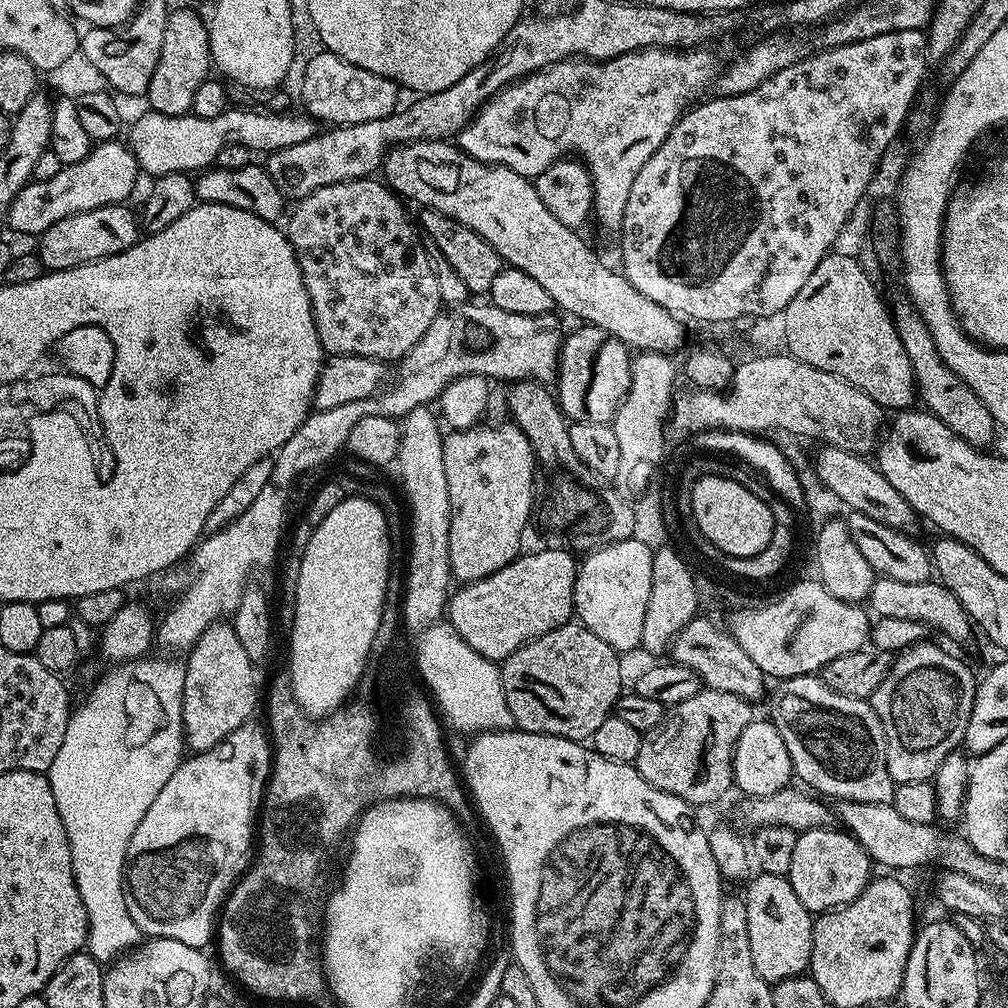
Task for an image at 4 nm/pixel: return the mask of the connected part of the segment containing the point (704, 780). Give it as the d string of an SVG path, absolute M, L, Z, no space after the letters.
M713 688L686 698L665 715L661 724L642 735L635 768L660 792L674 794L687 804L712 804L727 794L732 782L732 755L742 730L754 719L753 705Z

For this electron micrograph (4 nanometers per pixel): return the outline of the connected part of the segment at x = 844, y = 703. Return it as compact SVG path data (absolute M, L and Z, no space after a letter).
M819 675L795 676L779 681L772 692L772 725L782 734L786 750L790 750L790 762L795 779L821 797L833 796L833 801L853 800L854 802L882 802L890 804L896 789L886 766L886 734L878 714L874 714L868 700L846 698L824 684Z

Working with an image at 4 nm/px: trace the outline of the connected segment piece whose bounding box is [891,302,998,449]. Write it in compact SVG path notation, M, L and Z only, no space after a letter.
M911 302L903 303L891 309L892 320L896 323L898 338L902 338L902 346L906 348L906 358L910 358L916 391L922 404L924 400L923 407L942 422L946 422L946 426L950 426L950 430L954 430L954 434L961 436L966 443L978 449L991 445L998 425L992 419L990 410L986 410L982 398L978 398L978 394L974 394L974 390L970 390L970 386L966 386L966 382L962 382L962 378L958 378L958 374L954 374L954 370L950 370L950 366L942 362L930 330L926 322L922 322L920 311Z

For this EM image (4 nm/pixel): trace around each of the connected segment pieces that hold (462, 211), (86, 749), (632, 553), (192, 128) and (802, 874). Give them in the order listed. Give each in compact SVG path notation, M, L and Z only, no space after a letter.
M447 140L397 144L384 157L382 176L388 187L405 201L416 199L425 209L462 222L462 226L490 242L505 265L535 278L550 293L553 305L561 308L561 313L577 316L580 322L618 338L632 350L672 354L675 348L683 346L683 323L658 306L658 302L650 302L646 294L638 294L617 269L615 272L607 268L577 229L562 226L546 210L529 177L501 164L478 162Z
M141 658L138 660L128 660L125 664L117 664L109 667L107 670L108 676L104 676L92 688L92 693L88 696L88 701L81 706L80 709L73 711L68 718L68 725L66 726L66 738L62 738L62 746L58 746L58 754L54 754L54 762L48 767L47 777L50 782L50 790L54 790L54 802L58 806L58 814L62 818L62 826L66 826L66 838L70 842L70 854L72 855L72 865L74 866L74 878L78 886L78 894L82 894L82 902L86 906L86 914L88 915L88 942L86 945L87 951L90 955L101 962L111 962L121 955L125 950L131 950L141 943L142 933L140 928L134 922L134 918L130 918L130 910L128 909L128 897L124 894L124 864L128 861L128 843L130 838L134 838L134 830L138 830L138 822L142 822L142 818L146 814L146 810L150 810L150 805L153 804L154 798L158 798L158 790L162 790L162 786L166 786L166 782L170 782L170 774L174 774L174 770L178 770L180 761L186 752L186 745L184 743L184 723L182 722L182 694L184 693L184 664L178 662L175 664L175 659L160 658L164 660L148 660L149 658Z
M640 538L614 542L587 553L576 573L572 606L579 623L589 628L594 634L598 634L598 638L602 638L602 642L606 642L618 654L637 651L640 648L642 621L646 619L646 602L650 602L652 553L653 549L647 548Z
M229 106L214 118L198 118L191 114L171 116L149 111L127 129L126 143L131 148L141 173L149 172L149 177L175 172L196 174L215 165L222 146L237 144L246 146L253 154L267 154L286 146L298 146L298 142L306 142L306 138L314 138L318 131L317 121L303 111L294 111L255 112L252 108Z
M836 826L808 828L797 835L787 877L790 886L794 886L794 894L798 894L798 902L802 902L808 912L819 914L854 902L873 879L872 868L874 862L866 850L848 832Z

